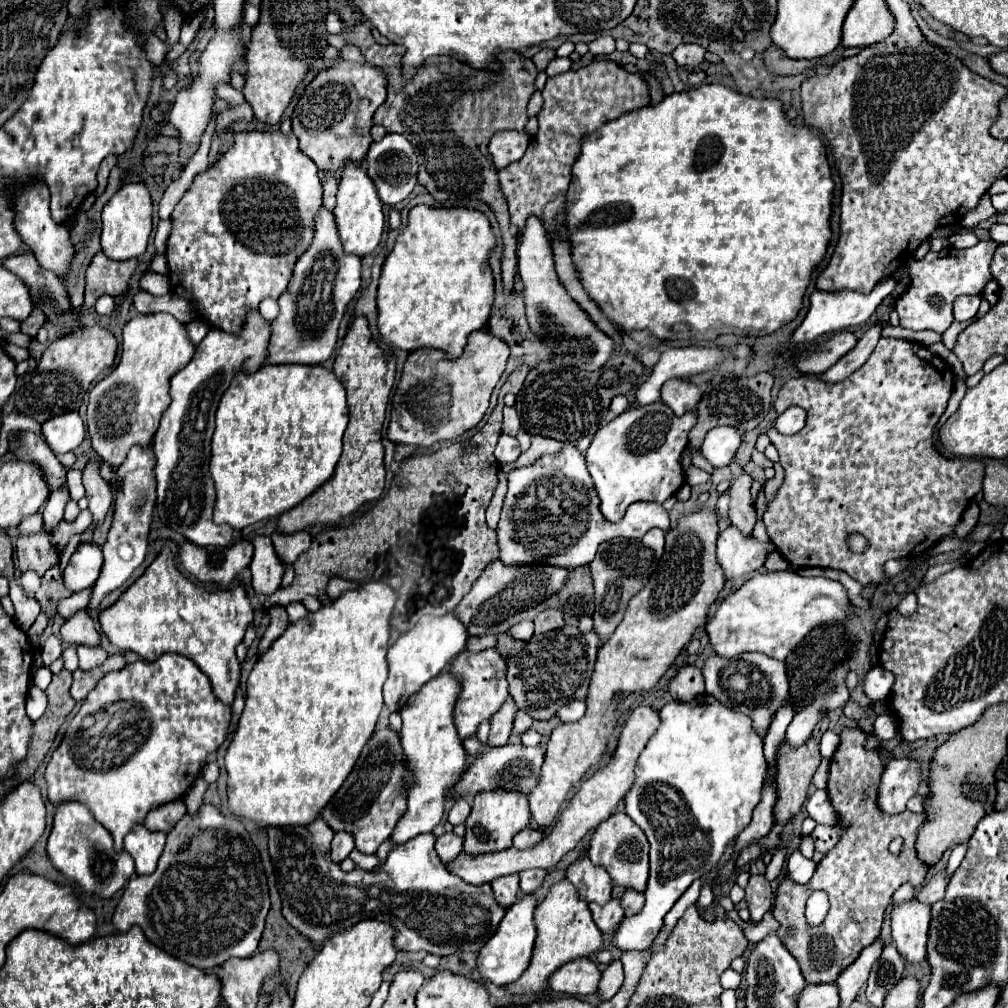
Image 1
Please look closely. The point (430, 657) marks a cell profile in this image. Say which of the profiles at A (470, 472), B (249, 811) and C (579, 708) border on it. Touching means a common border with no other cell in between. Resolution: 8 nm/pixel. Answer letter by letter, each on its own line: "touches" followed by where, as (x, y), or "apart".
A: touches (424, 615)
B: touches (387, 674)
C: apart

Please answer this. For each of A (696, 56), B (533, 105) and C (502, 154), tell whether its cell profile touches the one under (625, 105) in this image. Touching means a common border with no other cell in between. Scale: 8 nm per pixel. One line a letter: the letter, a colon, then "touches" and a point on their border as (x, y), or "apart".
A: apart
B: touches (541, 104)
C: touches (517, 158)

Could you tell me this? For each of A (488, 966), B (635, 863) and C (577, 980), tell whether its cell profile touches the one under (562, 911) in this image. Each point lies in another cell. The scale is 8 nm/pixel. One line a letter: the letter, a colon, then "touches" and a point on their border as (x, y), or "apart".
A: touches (532, 948)
B: apart
C: touches (563, 965)

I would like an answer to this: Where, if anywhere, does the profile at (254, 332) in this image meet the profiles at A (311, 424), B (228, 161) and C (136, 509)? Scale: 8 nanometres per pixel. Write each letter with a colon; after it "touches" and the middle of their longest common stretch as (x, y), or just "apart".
A: touches (210, 449)
B: touches (234, 333)
C: touches (154, 476)

